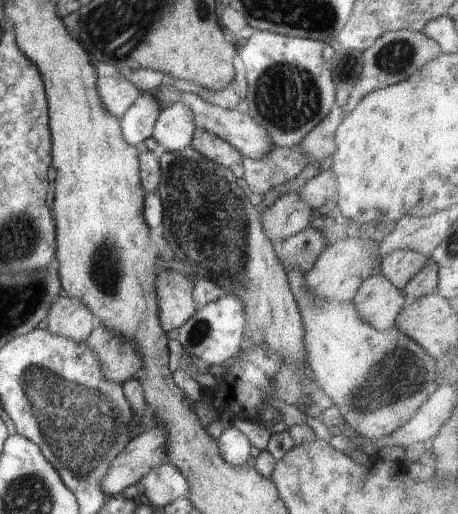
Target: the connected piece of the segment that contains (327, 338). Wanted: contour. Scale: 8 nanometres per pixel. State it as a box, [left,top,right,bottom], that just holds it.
[286,268,439,441]

